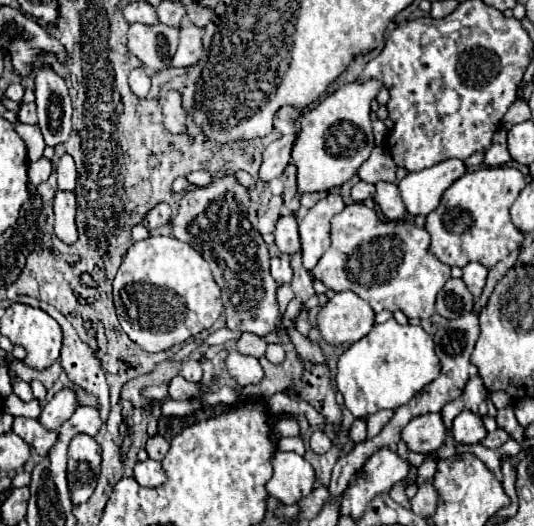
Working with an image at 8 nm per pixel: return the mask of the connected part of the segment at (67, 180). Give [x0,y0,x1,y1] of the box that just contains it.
[54,153,76,191]

